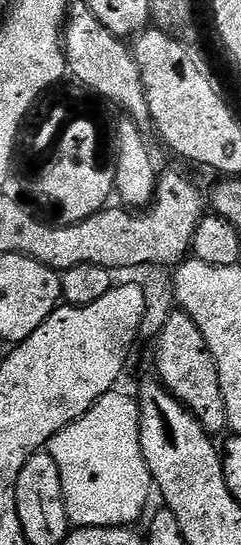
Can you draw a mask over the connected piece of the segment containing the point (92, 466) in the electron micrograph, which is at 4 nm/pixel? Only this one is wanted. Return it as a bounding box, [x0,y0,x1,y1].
[48,390,152,526]

